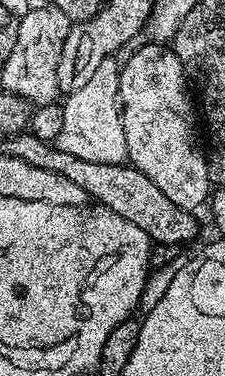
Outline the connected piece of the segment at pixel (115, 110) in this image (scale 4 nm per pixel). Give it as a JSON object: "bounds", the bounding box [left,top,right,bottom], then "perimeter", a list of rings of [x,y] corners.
{"bounds":[54,56,128,164],"perimeter":[[[112,56],[101,60],[101,65],[93,71],[92,78],[82,88],[70,91],[66,95],[67,102],[62,103],[65,125],[61,127],[61,136],[57,136],[54,140],[54,145],[59,146],[61,152],[69,152],[69,156],[77,156],[81,160],[94,160],[97,164],[124,164],[128,161],[123,115],[119,108],[120,69],[118,57]]]}

